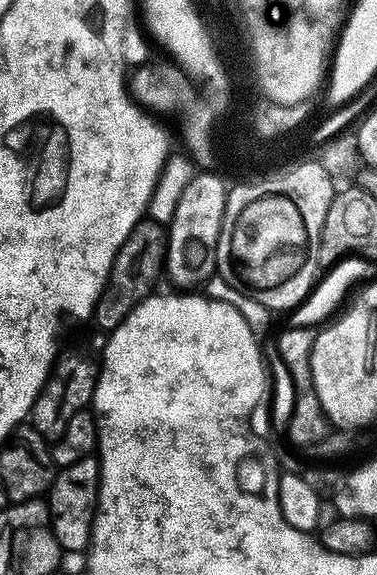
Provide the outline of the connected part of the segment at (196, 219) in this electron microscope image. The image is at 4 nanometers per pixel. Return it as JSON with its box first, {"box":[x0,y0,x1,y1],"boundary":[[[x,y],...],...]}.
{"box":[166,172,228,286],"boundary":[[[197,172],[190,179],[182,199],[167,226],[168,255],[166,277],[176,285],[203,286],[216,273],[216,248],[224,218],[224,204],[228,201],[226,185],[212,172]]]}

